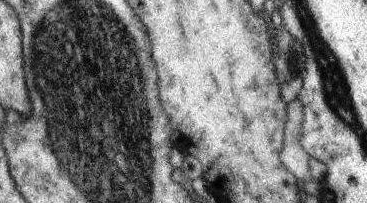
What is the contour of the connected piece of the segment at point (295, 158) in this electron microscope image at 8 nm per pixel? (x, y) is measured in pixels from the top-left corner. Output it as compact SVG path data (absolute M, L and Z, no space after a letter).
M298 99L287 104L286 112L289 112L289 124L285 128L285 142L281 150L281 162L283 166L297 178L300 186L311 178L309 171L310 156L300 143L302 135L302 107Z

